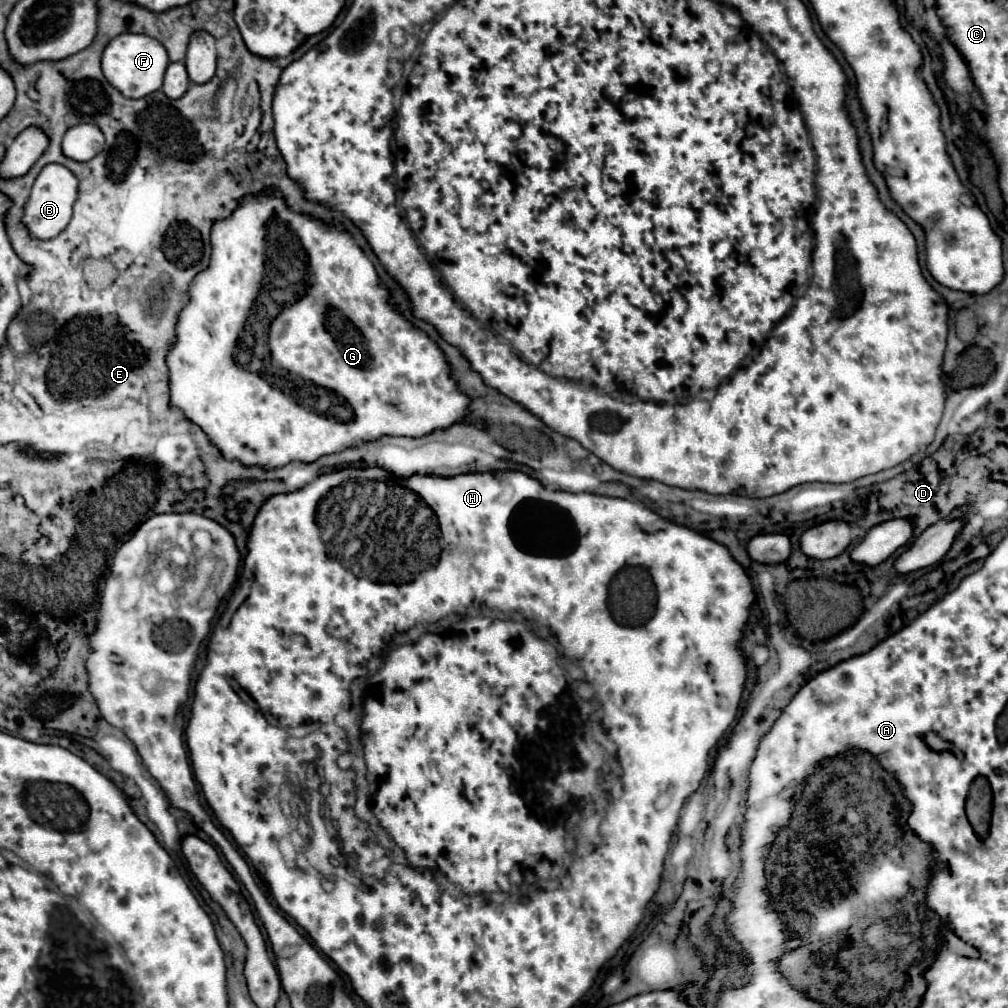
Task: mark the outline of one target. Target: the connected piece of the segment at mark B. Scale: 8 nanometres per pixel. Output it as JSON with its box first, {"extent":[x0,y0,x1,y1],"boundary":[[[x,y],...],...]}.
{"extent":[22,164,78,240],"boundary":[[[48,164],[46,168],[42,168],[42,172],[38,174],[30,190],[30,196],[24,204],[24,214],[22,214],[22,224],[26,226],[30,238],[50,240],[58,236],[70,222],[72,206],[76,198],[78,198],[78,178],[68,168],[62,168],[60,164]]]}

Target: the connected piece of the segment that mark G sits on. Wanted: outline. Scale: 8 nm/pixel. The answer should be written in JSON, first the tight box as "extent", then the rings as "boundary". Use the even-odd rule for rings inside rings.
{"extent":[166,188,470,470],"boundary":[[[266,188],[258,194],[246,194],[226,218],[214,222],[210,230],[210,264],[198,272],[188,286],[190,302],[180,310],[176,322],[176,342],[166,354],[168,366],[168,394],[170,406],[178,408],[192,424],[200,426],[208,440],[220,450],[222,458],[236,460],[242,466],[262,466],[274,470],[290,462],[316,462],[322,456],[338,454],[346,448],[356,448],[362,442],[374,442],[382,436],[410,436],[422,438],[434,430],[446,430],[456,422],[462,422],[470,410],[470,396],[464,394],[458,382],[452,378],[450,364],[446,362],[440,346],[430,340],[422,330],[408,322],[396,304],[390,302],[390,290],[382,286],[372,260],[354,242],[350,232],[342,224],[326,224],[324,220],[308,214],[294,212],[286,206],[284,198],[274,188]]]}

